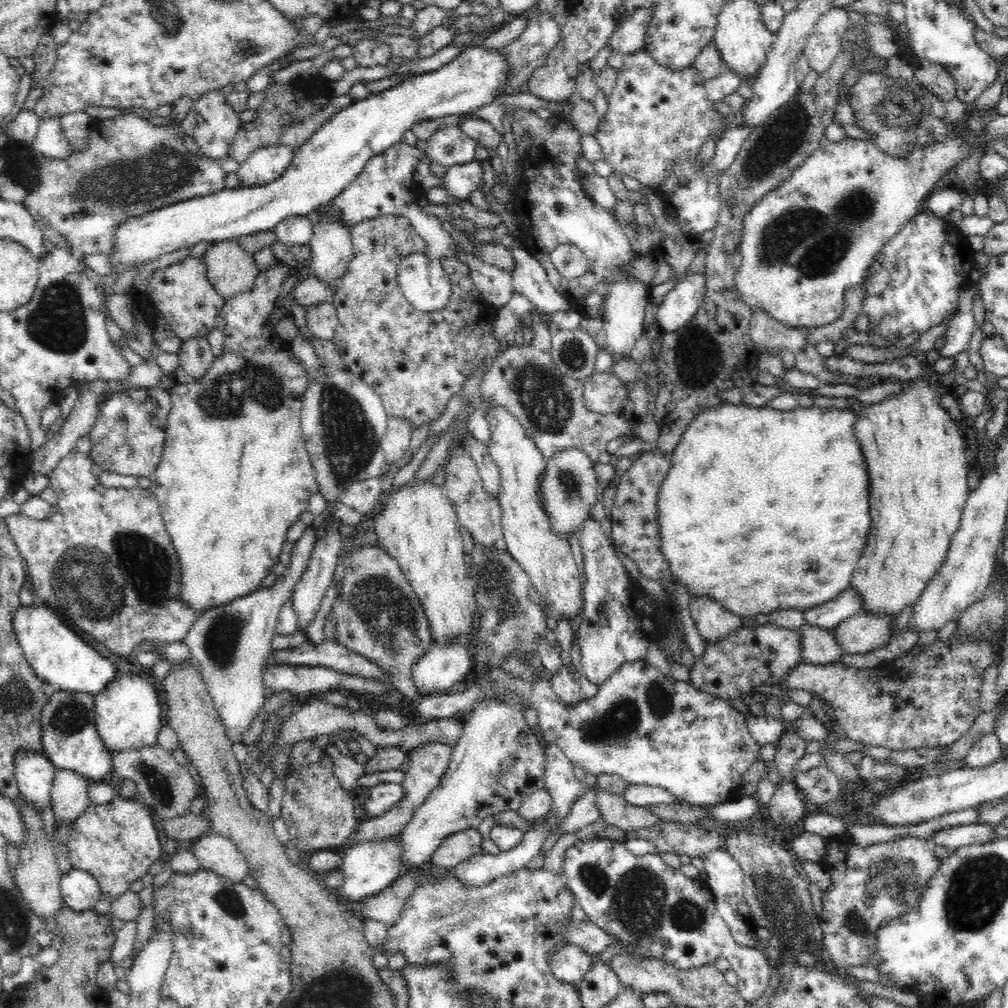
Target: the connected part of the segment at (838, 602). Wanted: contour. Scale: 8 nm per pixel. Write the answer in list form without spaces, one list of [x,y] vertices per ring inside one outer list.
[[[848,587],[831,601],[803,610],[803,613],[806,623],[830,631],[844,619],[862,610],[859,594],[853,588]]]

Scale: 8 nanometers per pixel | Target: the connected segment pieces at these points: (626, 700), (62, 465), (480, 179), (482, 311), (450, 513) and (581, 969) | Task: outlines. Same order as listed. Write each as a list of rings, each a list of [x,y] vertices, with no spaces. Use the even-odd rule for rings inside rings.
[[[645,659],[636,662],[626,662],[616,670],[608,681],[599,687],[594,698],[583,699],[576,706],[565,706],[556,695],[551,681],[546,678],[529,684],[512,674],[490,668],[488,672],[479,672],[478,681],[465,692],[454,695],[442,693],[436,696],[426,696],[416,701],[414,718],[452,718],[465,719],[480,702],[498,700],[506,692],[514,692],[523,700],[523,712],[532,708],[538,715],[537,731],[544,744],[554,743],[574,763],[583,768],[588,774],[616,774],[626,784],[640,784],[640,786],[660,786],[665,788],[681,800],[682,805],[705,807],[708,805],[724,804],[735,797],[743,786],[742,776],[758,761],[760,744],[749,734],[746,714],[733,708],[732,700],[701,692],[686,681],[676,681],[666,678],[656,666],[652,666]],[[686,710],[694,710],[692,724],[687,724],[682,718]]]
[[[74,450],[70,451],[70,454],[56,466],[56,469],[47,475],[50,488],[55,490],[59,498],[57,503],[58,512],[50,514],[44,520],[32,520],[21,512],[5,518],[6,527],[8,527],[8,531],[10,531],[12,539],[14,539],[20,555],[22,555],[22,561],[24,561],[27,570],[27,582],[30,584],[32,592],[36,593],[43,600],[44,605],[52,608],[60,616],[66,614],[66,606],[68,606],[68,616],[72,618],[72,622],[82,628],[82,630],[86,630],[88,634],[92,634],[102,644],[106,644],[106,647],[119,658],[128,657],[144,641],[170,644],[170,642],[183,640],[197,616],[194,613],[194,609],[184,606],[177,598],[180,594],[179,580],[180,574],[182,574],[182,565],[180,565],[178,553],[176,553],[171,536],[168,534],[168,529],[166,529],[164,524],[157,498],[149,489],[142,489],[139,485],[131,489],[126,489],[125,487],[104,487],[90,472],[92,464],[93,461],[88,458],[88,455]]]
[[[476,159],[466,164],[447,167],[442,186],[450,199],[455,202],[466,201],[472,192],[484,184],[484,172],[482,163]]]
[[[391,215],[362,220],[362,222],[358,222],[358,224],[352,228],[351,237],[353,243],[353,258],[348,266],[348,270],[341,278],[338,288],[336,288],[331,300],[331,302],[336,305],[337,316],[339,319],[336,333],[331,339],[331,342],[335,345],[336,352],[340,354],[346,369],[352,374],[360,377],[366,384],[368,384],[368,386],[372,387],[374,392],[382,399],[382,404],[389,417],[406,419],[406,422],[410,424],[412,430],[419,428],[422,424],[429,425],[432,420],[440,418],[440,415],[446,408],[446,404],[448,404],[448,400],[462,388],[466,377],[469,377],[476,367],[484,366],[488,359],[494,360],[505,347],[508,340],[495,340],[494,336],[494,322],[496,322],[498,307],[490,306],[490,304],[484,300],[482,294],[479,293],[479,290],[474,286],[468,265],[462,263],[461,259],[466,255],[466,252],[463,252],[458,244],[455,247],[455,256],[453,258],[441,259],[443,269],[451,280],[451,295],[449,296],[446,306],[440,310],[440,312],[421,312],[416,309],[413,304],[410,304],[410,302],[406,300],[406,297],[398,284],[398,265],[400,265],[400,262],[406,258],[406,256],[426,252],[428,246],[426,245],[426,241],[424,241],[416,230],[412,229],[412,225],[410,225],[410,222],[405,217]]]
[[[432,478],[419,483],[408,482],[387,496],[387,503],[381,513],[373,518],[373,524],[379,547],[398,561],[410,587],[414,589],[416,596],[420,599],[424,613],[430,621],[432,642],[449,641],[452,637],[472,638],[474,634],[471,629],[474,620],[472,614],[476,612],[475,590],[467,572],[462,533],[460,533],[461,526],[457,520],[454,505],[446,495],[445,488],[434,484]]]
[[[572,944],[552,949],[549,958],[554,978],[576,986],[579,986],[586,971],[594,964],[592,954]]]

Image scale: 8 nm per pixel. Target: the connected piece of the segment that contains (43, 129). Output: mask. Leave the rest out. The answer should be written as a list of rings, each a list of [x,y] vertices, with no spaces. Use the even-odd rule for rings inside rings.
[[[52,116],[39,120],[36,138],[28,148],[33,156],[64,160],[72,154],[72,147],[60,130],[61,118],[62,116]]]

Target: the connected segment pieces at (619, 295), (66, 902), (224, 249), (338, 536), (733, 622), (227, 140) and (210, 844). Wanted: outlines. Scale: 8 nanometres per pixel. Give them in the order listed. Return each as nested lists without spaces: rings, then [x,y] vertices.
[[[618,280],[607,285],[607,295],[601,306],[606,342],[613,354],[630,357],[636,340],[644,334],[646,304],[650,302],[650,286],[634,280]]]
[[[74,868],[61,876],[60,890],[63,906],[76,912],[93,909],[101,895],[98,881],[92,874]]]
[[[236,239],[212,243],[202,260],[206,265],[209,281],[226,301],[238,293],[252,290],[256,275],[259,273],[253,254],[244,250]]]
[[[339,522],[330,526],[330,530],[326,532],[325,536],[316,541],[309,558],[308,566],[292,591],[290,601],[296,613],[299,628],[308,628],[310,626],[310,622],[314,620],[316,613],[320,610],[320,601],[324,598],[324,593],[328,590],[330,584],[332,584],[336,561],[338,560],[338,554],[342,546],[342,535],[347,535],[347,533],[337,529],[338,525]]]
[[[694,595],[689,600],[689,609],[698,633],[706,641],[716,642],[725,639],[733,630],[743,625],[739,616],[730,613],[714,598]]]
[[[208,90],[204,92],[200,98],[192,102],[190,110],[181,120],[181,129],[186,135],[194,137],[201,150],[201,155],[206,158],[222,158],[228,156],[230,146],[234,142],[236,133],[243,124],[236,112],[231,106],[225,102],[226,96],[220,93],[220,90]]]
[[[210,831],[192,844],[200,868],[212,871],[236,883],[242,883],[249,868],[238,847],[220,833]]]

